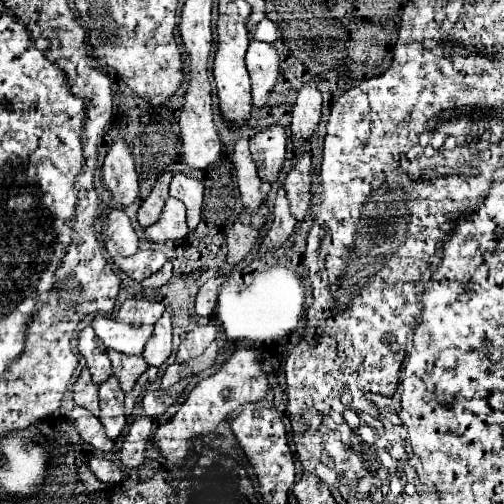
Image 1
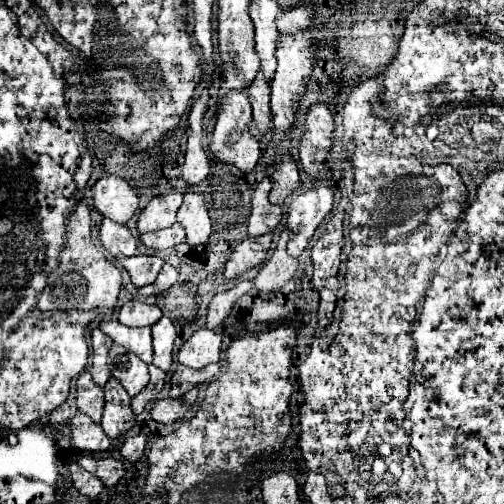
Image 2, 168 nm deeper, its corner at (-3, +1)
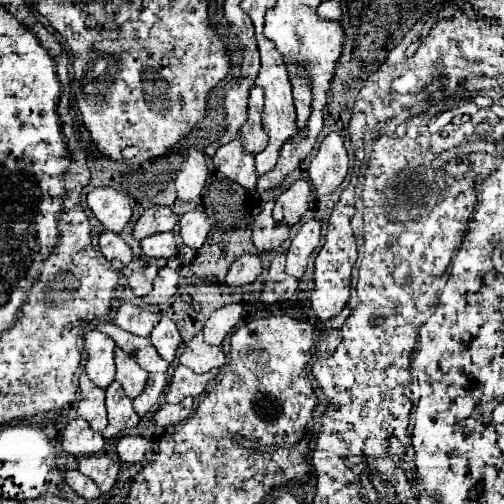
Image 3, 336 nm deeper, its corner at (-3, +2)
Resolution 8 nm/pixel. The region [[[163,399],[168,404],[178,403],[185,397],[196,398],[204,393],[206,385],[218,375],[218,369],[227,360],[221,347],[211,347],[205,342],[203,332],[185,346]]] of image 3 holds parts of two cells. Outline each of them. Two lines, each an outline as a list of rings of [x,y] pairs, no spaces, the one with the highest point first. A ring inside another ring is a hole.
[[[203,332],[185,346],[179,363],[185,365],[194,373],[202,374],[212,369],[220,369],[227,360],[227,356],[221,347],[211,347],[205,342]]]
[[[185,365],[176,367],[172,379],[169,381],[169,386],[165,390],[163,399],[168,404],[178,403],[185,397],[196,398],[201,393],[204,393],[206,385],[218,375],[216,369],[197,374],[191,371]]]

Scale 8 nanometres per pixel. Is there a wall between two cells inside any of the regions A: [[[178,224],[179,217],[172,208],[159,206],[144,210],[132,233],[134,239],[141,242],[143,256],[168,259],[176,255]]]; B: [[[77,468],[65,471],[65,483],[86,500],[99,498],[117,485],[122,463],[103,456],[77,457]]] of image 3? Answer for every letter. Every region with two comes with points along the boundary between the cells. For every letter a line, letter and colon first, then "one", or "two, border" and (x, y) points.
A: two, border (175, 231), (157, 232), (144, 237), (140, 241)
B: two, border (76, 469), (87, 476), (101, 493)

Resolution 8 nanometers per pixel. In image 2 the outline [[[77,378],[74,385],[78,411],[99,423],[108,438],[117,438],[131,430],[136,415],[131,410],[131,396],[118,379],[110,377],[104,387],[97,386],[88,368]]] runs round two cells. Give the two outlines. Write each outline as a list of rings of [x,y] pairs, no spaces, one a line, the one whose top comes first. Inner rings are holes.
[[[88,368],[84,369],[77,378],[74,385],[76,386],[75,397],[78,411],[87,414],[93,422],[98,424],[102,419],[105,406],[103,387],[94,383],[92,373]]]
[[[110,377],[104,385],[105,406],[100,426],[108,438],[114,439],[131,430],[136,415],[131,410],[131,396],[126,393],[118,379]]]

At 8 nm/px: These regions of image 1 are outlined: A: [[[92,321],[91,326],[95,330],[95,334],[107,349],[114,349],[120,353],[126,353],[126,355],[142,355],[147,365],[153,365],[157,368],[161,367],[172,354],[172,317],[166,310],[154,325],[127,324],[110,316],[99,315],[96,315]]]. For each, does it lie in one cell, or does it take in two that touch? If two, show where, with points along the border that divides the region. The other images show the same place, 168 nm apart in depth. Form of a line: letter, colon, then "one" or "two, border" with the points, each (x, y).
A: two, border (154, 325), (150, 337), (144, 344), (142, 354)

